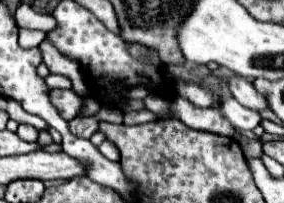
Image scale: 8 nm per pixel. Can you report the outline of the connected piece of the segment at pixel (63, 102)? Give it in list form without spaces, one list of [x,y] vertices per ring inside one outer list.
[[[51,90],[51,100],[65,120],[73,120],[83,108],[83,96],[75,94],[73,90]]]

